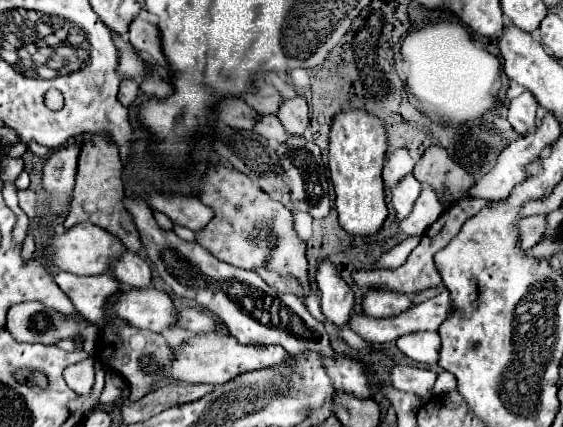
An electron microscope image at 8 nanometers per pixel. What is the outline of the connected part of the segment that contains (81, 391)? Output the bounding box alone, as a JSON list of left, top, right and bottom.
[64,358,94,396]

